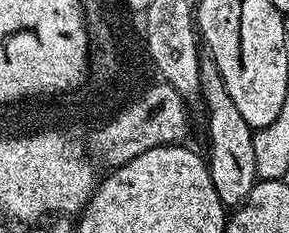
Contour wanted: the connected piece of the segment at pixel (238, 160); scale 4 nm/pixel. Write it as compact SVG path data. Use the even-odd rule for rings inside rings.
M210 58L201 62L201 91L205 96L205 104L209 107L209 152L207 163L211 182L215 182L215 190L219 194L222 204L226 209L238 208L251 194L253 187L259 179L255 170L255 142L253 133L255 129L239 114L235 102L231 102L231 94L227 94L227 86L221 77L221 71Z

